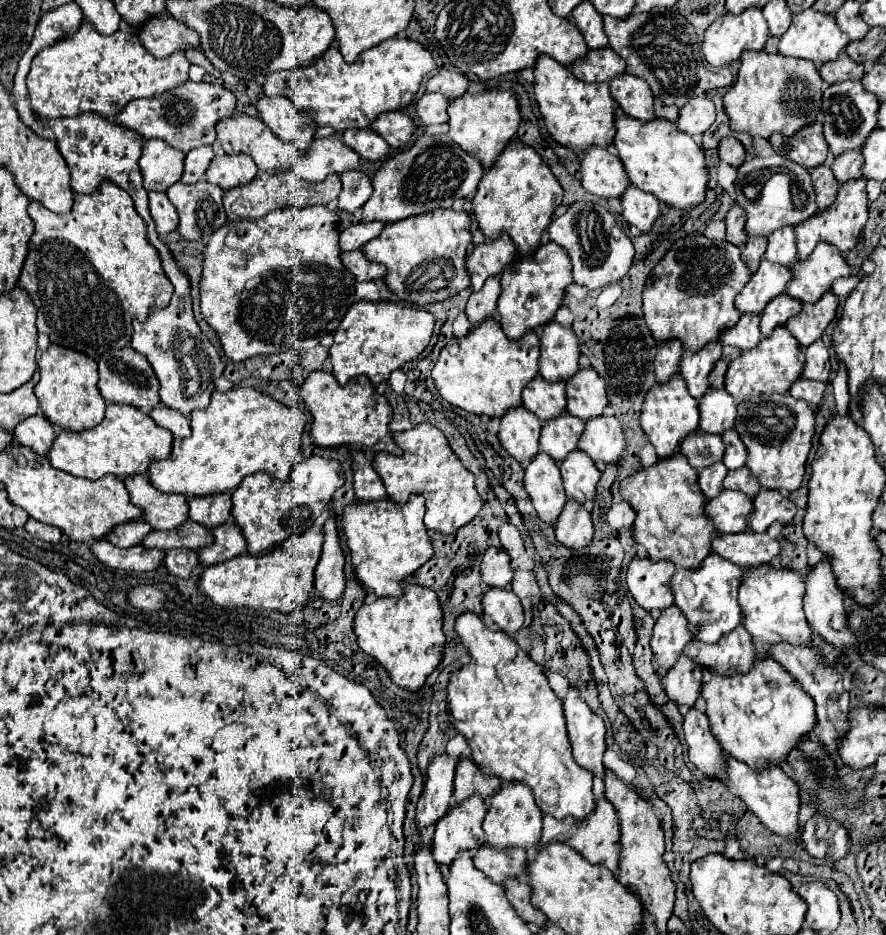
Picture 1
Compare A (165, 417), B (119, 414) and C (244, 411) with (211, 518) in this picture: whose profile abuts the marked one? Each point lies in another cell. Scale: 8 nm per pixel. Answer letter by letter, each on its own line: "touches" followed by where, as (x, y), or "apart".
A: apart
B: apart
C: touches (209, 495)

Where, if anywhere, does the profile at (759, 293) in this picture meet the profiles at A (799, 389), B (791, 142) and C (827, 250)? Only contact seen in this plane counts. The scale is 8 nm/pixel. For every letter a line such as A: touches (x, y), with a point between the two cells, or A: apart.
A: apart
B: apart
C: touches (788, 280)

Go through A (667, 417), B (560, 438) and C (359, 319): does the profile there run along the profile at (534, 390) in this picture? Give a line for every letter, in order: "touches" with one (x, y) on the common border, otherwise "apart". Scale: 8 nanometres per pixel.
A: apart
B: touches (555, 417)
C: apart

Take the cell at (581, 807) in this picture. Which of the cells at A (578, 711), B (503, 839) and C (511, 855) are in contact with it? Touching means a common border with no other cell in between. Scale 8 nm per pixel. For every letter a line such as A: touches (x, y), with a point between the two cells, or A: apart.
A: touches (571, 746)
B: touches (529, 790)
C: apart

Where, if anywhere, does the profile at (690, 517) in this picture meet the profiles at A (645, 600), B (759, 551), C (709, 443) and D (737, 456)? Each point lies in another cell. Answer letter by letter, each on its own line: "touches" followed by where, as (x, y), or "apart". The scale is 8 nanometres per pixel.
A: touches (661, 559)
B: touches (712, 540)
C: touches (688, 460)
D: apart

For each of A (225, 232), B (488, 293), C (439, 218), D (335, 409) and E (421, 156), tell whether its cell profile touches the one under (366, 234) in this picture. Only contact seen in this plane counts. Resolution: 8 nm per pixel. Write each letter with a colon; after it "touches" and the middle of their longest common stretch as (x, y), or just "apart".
A: touches (338, 242)
B: apart
C: touches (373, 237)
D: apart
E: touches (372, 220)

